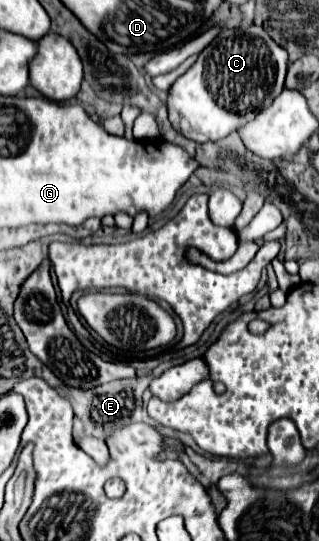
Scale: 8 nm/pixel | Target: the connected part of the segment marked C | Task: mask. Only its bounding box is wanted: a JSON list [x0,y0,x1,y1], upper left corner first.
[168,27,288,143]

